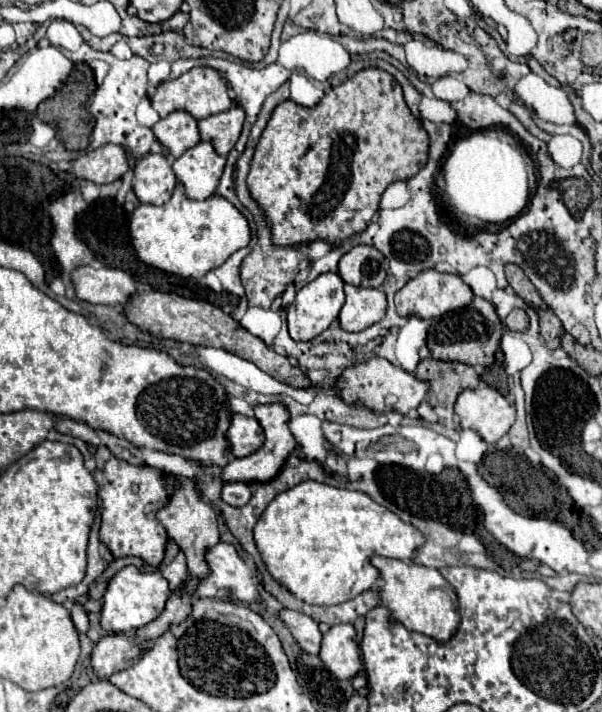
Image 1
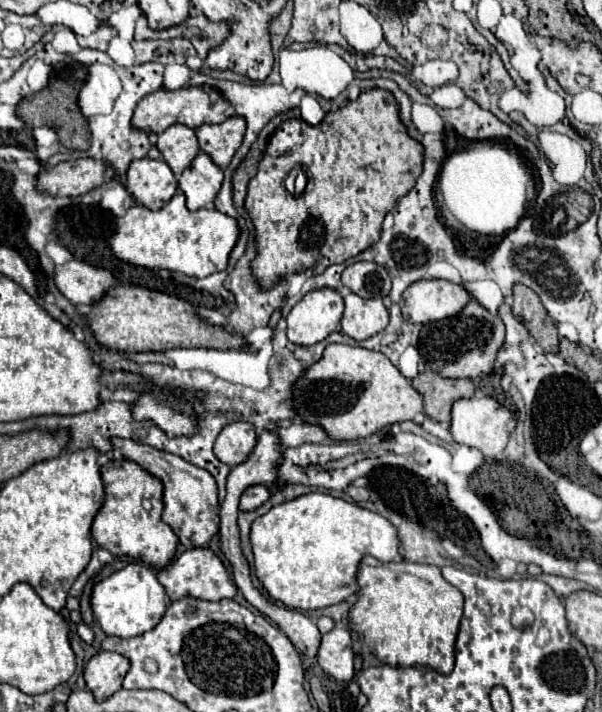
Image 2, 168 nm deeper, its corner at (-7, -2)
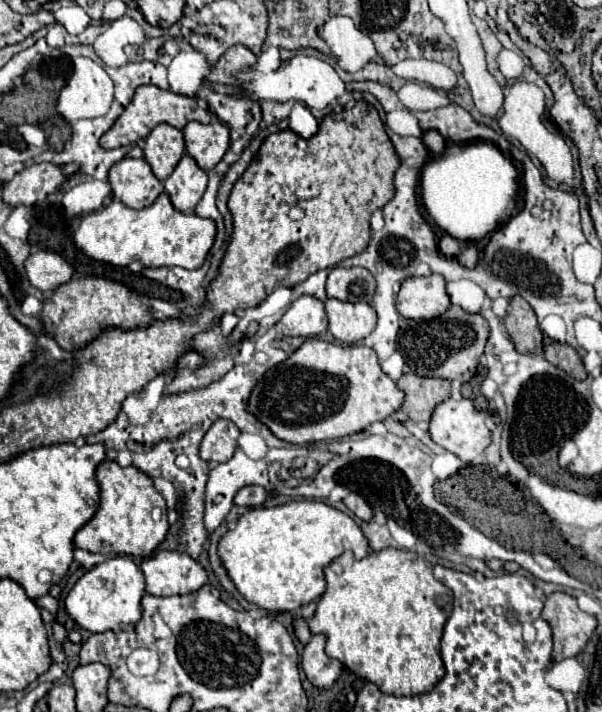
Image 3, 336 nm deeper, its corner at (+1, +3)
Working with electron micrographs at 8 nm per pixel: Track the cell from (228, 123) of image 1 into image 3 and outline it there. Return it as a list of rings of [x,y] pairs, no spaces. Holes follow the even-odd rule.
[[[190,121],[184,129],[184,145],[186,153],[198,163],[200,169],[210,171],[228,151],[230,131],[222,121],[212,121],[210,125],[202,125]]]

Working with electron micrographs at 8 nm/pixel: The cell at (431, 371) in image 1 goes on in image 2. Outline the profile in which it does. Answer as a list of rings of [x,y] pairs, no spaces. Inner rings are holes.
[[[430,370],[418,374],[412,386],[424,396],[424,412],[438,422],[448,422],[452,404],[460,398],[472,398],[476,392],[470,378],[444,378]]]

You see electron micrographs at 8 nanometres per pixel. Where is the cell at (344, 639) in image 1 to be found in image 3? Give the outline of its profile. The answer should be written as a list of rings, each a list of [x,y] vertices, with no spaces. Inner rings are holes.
[[[314,635],[302,651],[302,669],[308,681],[318,689],[330,689],[332,683],[342,673],[342,663],[338,663],[336,659],[330,659],[324,647],[326,647],[326,637]]]

